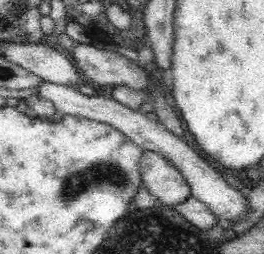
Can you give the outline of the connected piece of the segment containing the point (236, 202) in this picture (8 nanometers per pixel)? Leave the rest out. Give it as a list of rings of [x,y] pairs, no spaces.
[[[48,82],[41,83],[37,87],[37,98],[50,101],[59,111],[60,115],[80,116],[89,120],[107,123],[116,128],[120,133],[125,134],[133,143],[137,144],[142,150],[151,150],[165,156],[178,170],[185,176],[188,185],[192,188],[192,197],[205,203],[209,210],[217,216],[217,221],[224,228],[246,218],[248,214],[247,197],[227,184],[220,173],[205,162],[197,151],[180,137],[171,132],[159,121],[152,121],[140,110],[131,110],[118,101],[105,99],[105,97],[82,95],[79,90],[72,89],[71,86],[59,86]]]

